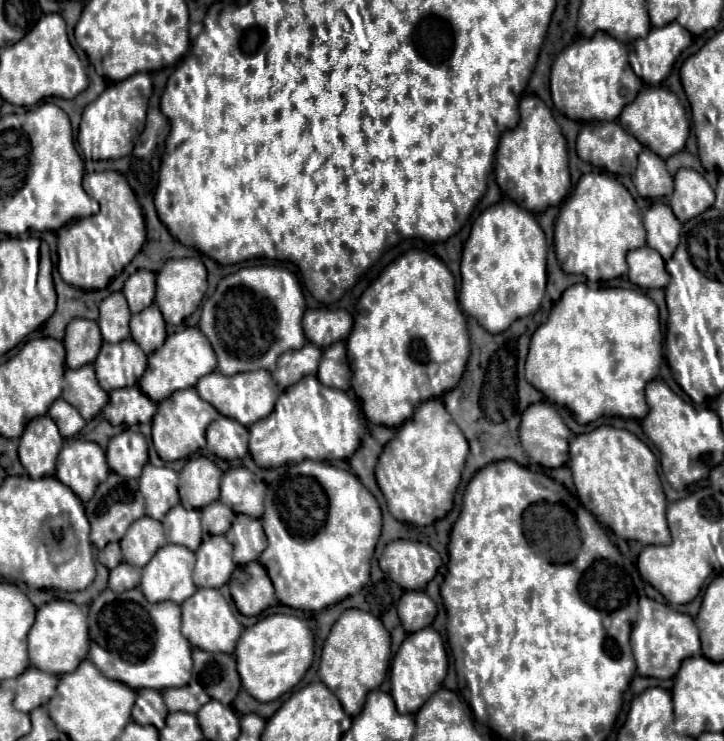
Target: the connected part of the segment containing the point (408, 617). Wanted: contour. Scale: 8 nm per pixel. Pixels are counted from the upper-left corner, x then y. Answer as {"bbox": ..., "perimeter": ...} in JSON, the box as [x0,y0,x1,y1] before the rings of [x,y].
{"bbox":[397,590,437,632],"perimeter":[[[421,590],[417,592],[405,592],[403,598],[397,604],[397,614],[401,618],[401,624],[407,632],[415,632],[421,628],[431,626],[437,608],[435,602]]]}

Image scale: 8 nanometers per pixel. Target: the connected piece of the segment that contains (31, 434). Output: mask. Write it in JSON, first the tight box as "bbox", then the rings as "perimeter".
{"bbox":[19,418,63,478],"perimeter":[[[33,418],[19,438],[19,460],[31,478],[55,474],[57,454],[63,446],[59,428],[51,418]]]}

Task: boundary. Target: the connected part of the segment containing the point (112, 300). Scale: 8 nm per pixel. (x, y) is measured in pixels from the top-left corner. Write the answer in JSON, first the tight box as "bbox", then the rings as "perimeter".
{"bbox":[99,292,131,342],"perimeter":[[[113,292],[99,306],[99,328],[105,342],[121,342],[129,338],[129,318],[131,312],[127,308],[127,300],[121,292]]]}

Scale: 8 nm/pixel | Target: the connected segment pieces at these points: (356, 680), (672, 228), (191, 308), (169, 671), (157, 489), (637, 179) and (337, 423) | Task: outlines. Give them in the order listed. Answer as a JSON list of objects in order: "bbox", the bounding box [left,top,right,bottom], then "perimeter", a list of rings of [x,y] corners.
[{"bbox":[319,608,391,716],"perimeter":[[[357,608],[345,610],[339,620],[333,624],[321,652],[319,676],[321,682],[341,700],[343,710],[349,716],[357,716],[365,704],[367,692],[381,686],[385,680],[391,658],[391,636],[383,622],[373,614],[367,614]]]},{"bbox":[643,204,681,260],"perimeter":[[[652,204],[643,214],[643,224],[647,230],[647,246],[657,250],[665,260],[669,260],[679,244],[681,222],[675,218],[667,204]]]},{"bbox":[155,258,207,324],"perimeter":[[[179,258],[179,260],[167,260],[163,268],[157,272],[157,294],[155,304],[159,306],[163,318],[167,324],[181,324],[189,314],[193,314],[203,296],[207,292],[207,270],[201,260],[197,258]]]},{"bbox":[89,588,191,690],"perimeter":[[[105,588],[89,606],[89,634],[91,634],[91,650],[89,660],[111,680],[119,680],[133,690],[153,688],[165,690],[175,686],[185,686],[191,678],[191,644],[181,634],[181,606],[175,602],[157,602],[151,604],[143,598],[139,588],[125,590],[123,594],[115,594],[111,588]]]},{"bbox":[139,464,179,520],"perimeter":[[[147,464],[143,468],[143,474],[139,478],[139,490],[145,498],[147,516],[163,520],[165,514],[179,504],[177,482],[179,482],[177,472],[173,472],[167,466],[157,468],[153,464]]]},{"bbox":[633,148,673,198],"perimeter":[[[647,148],[639,154],[633,184],[643,198],[663,198],[673,194],[673,176],[667,172],[665,160]]]},{"bbox":[248,376,367,468],"perimeter":[[[305,376],[297,384],[289,386],[277,400],[275,410],[271,416],[255,422],[249,426],[248,449],[257,466],[261,468],[275,468],[289,462],[303,462],[307,458],[311,460],[341,460],[353,456],[353,452],[360,446],[361,432],[367,430],[366,424],[357,402],[343,390],[327,388],[323,386],[315,376]]]}]

